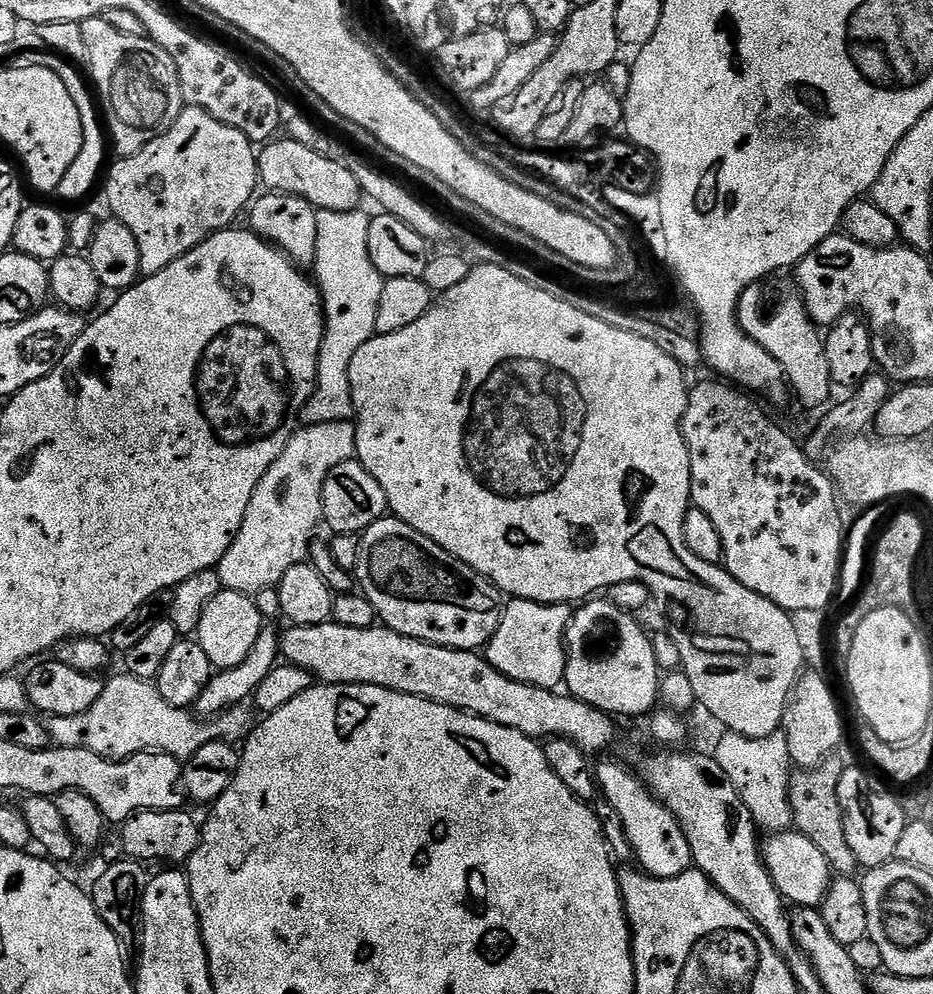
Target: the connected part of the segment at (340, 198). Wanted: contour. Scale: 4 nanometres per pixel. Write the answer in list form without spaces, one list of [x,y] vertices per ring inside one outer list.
[[[291,138],[273,139],[259,149],[258,180],[263,187],[265,184],[265,189],[268,192],[297,196],[306,202],[310,202],[313,208],[320,212],[354,212],[361,207],[360,191],[362,191],[362,185],[358,176],[346,166],[339,165],[338,162],[331,161],[330,158],[323,157],[322,154],[318,154],[314,150],[307,149],[306,146]]]

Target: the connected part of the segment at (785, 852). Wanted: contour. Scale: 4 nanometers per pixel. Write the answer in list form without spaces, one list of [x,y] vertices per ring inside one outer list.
[[[799,830],[777,832],[767,839],[762,844],[764,864],[781,896],[797,908],[820,908],[834,879],[834,869],[826,854],[822,854],[822,850],[818,850],[818,846],[814,846],[814,842]]]

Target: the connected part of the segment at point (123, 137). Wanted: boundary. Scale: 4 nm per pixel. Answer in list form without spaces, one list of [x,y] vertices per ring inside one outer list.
[[[95,16],[79,25],[82,39],[86,42],[86,50],[90,53],[90,62],[86,68],[87,71],[92,71],[100,104],[104,107],[102,120],[106,125],[111,147],[112,144],[116,147],[117,157],[133,156],[135,152],[141,152],[150,142],[154,142],[154,138],[166,134],[166,130],[174,126],[174,122],[186,107],[174,58],[170,58],[170,54],[166,54],[162,46],[158,46],[147,36],[131,36],[114,30],[114,26],[110,26],[110,22],[106,22],[103,16]]]

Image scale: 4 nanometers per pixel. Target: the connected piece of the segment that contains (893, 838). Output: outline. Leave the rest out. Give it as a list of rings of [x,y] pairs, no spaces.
[[[852,766],[845,767],[838,782],[838,802],[844,815],[846,842],[850,842],[850,850],[854,850],[857,865],[877,868],[893,859],[906,823],[903,806],[886,789],[879,788],[866,769]]]

